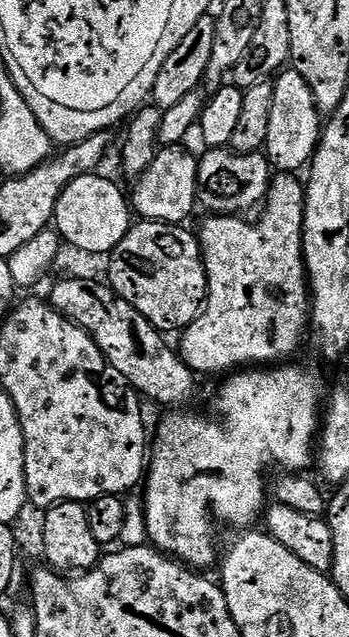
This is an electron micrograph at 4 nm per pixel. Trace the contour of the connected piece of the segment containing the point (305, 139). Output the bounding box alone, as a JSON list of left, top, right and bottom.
[264,68,324,172]

